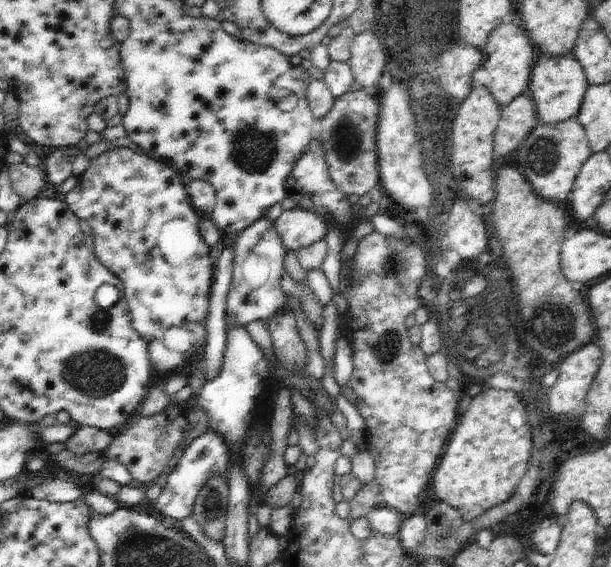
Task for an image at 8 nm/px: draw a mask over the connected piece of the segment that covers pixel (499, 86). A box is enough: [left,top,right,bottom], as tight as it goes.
[473,24,535,108]

